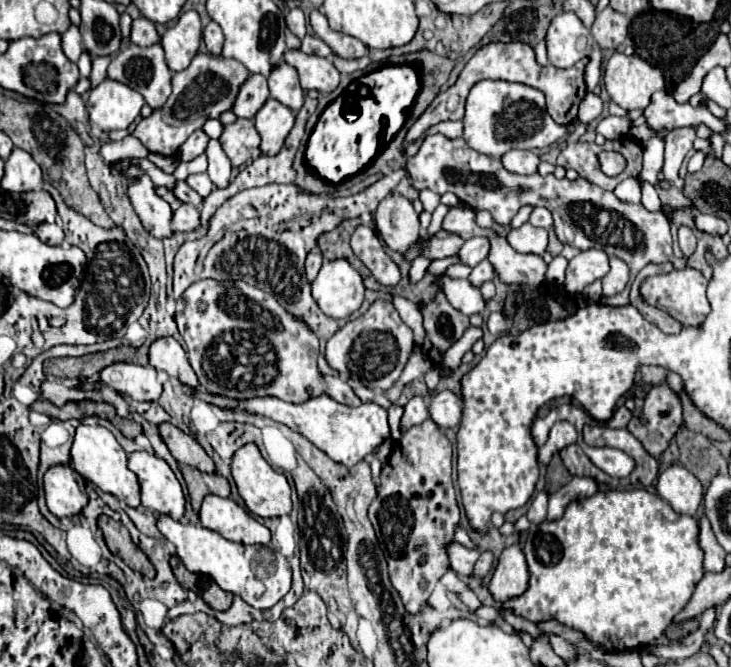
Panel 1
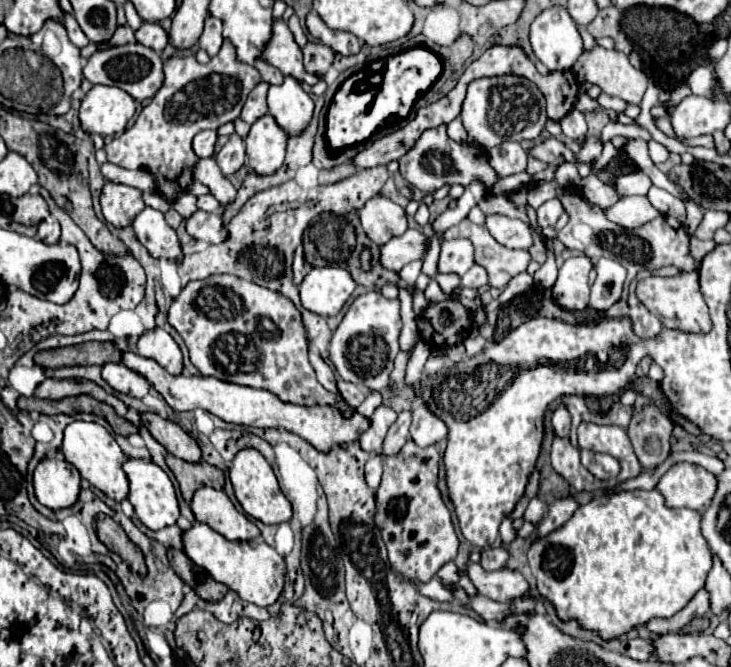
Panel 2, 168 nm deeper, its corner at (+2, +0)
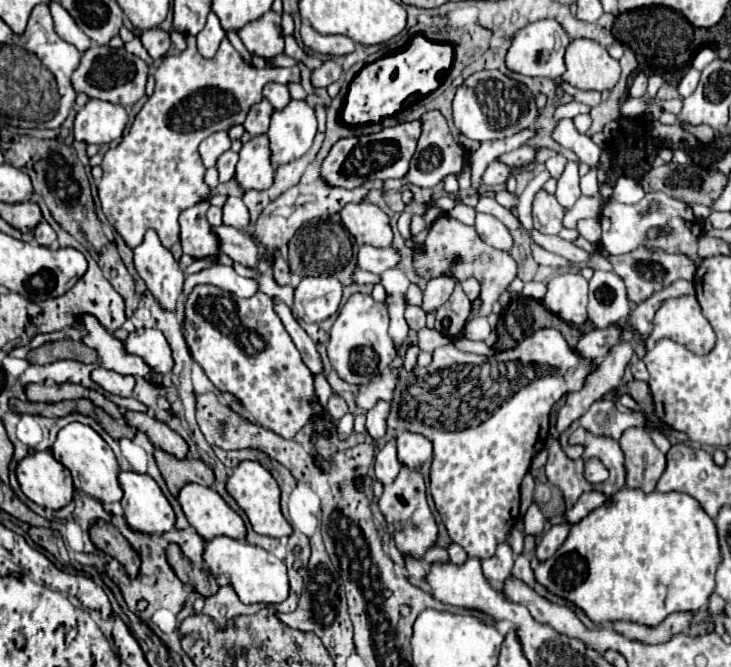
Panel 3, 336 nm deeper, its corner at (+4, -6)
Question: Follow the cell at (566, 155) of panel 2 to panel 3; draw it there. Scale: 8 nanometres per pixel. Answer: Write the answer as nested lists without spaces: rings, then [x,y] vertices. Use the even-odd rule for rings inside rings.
[[[519,146],[517,150],[511,150],[511,152],[505,152],[501,154],[497,160],[507,164],[507,166],[525,166],[527,162],[531,162],[535,156],[535,150],[531,146]]]

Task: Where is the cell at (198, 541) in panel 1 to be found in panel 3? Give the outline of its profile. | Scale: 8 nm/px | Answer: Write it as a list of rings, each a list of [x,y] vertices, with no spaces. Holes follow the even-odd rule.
[[[219,536],[213,538],[211,542],[205,542],[203,558],[213,574],[229,574],[231,586],[235,588],[243,604],[255,604],[255,602],[279,604],[289,596],[289,578],[287,578],[285,562],[259,546],[251,546],[247,542]]]

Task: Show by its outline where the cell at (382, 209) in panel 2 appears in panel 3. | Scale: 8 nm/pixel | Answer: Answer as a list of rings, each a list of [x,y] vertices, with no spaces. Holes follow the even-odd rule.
[[[371,202],[345,204],[339,216],[359,246],[369,244],[375,248],[387,248],[393,240],[389,216]]]

